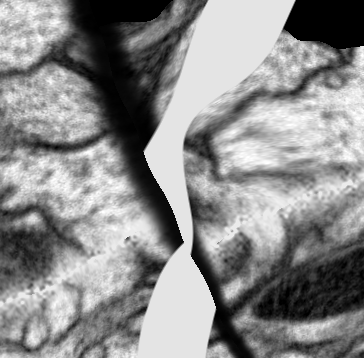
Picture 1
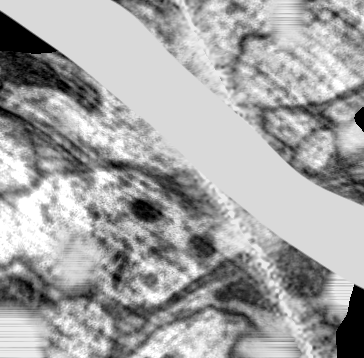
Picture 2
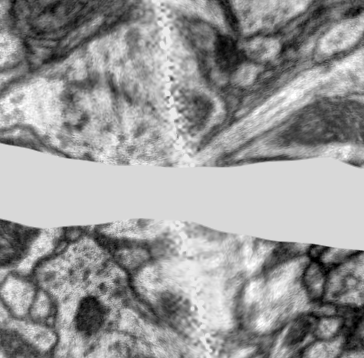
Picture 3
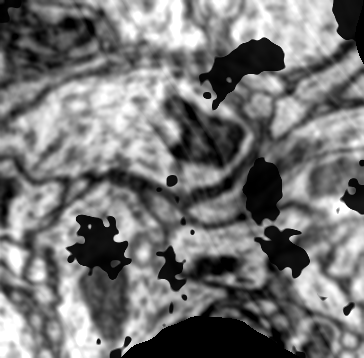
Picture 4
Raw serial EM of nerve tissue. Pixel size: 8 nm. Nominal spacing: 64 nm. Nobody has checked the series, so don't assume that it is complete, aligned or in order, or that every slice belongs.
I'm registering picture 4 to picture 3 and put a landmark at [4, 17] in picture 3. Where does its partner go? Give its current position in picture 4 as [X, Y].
[7, 28]

